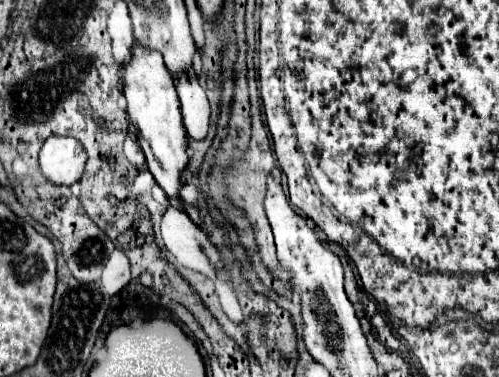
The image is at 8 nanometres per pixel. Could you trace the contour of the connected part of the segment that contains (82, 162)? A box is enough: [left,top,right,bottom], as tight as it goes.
[40,136,86,186]

